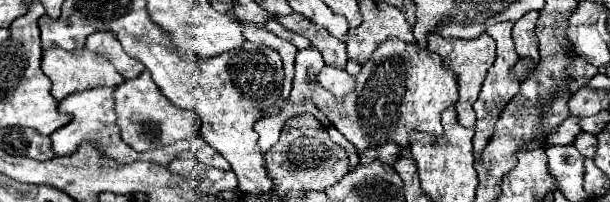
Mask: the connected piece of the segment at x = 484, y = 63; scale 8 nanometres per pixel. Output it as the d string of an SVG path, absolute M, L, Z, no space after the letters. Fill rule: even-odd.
M432 32L428 36L428 50L440 54L442 64L456 74L460 98L458 98L458 102L454 106L456 106L458 122L466 128L472 128L476 124L476 114L474 114L472 104L476 102L476 98L480 94L480 86L482 86L482 82L486 78L486 70L492 66L494 58L496 58L496 52L494 52L496 42L490 40L490 36L486 36L486 34L482 34L480 38L474 38L474 40L462 40L462 38L444 38L444 36Z

